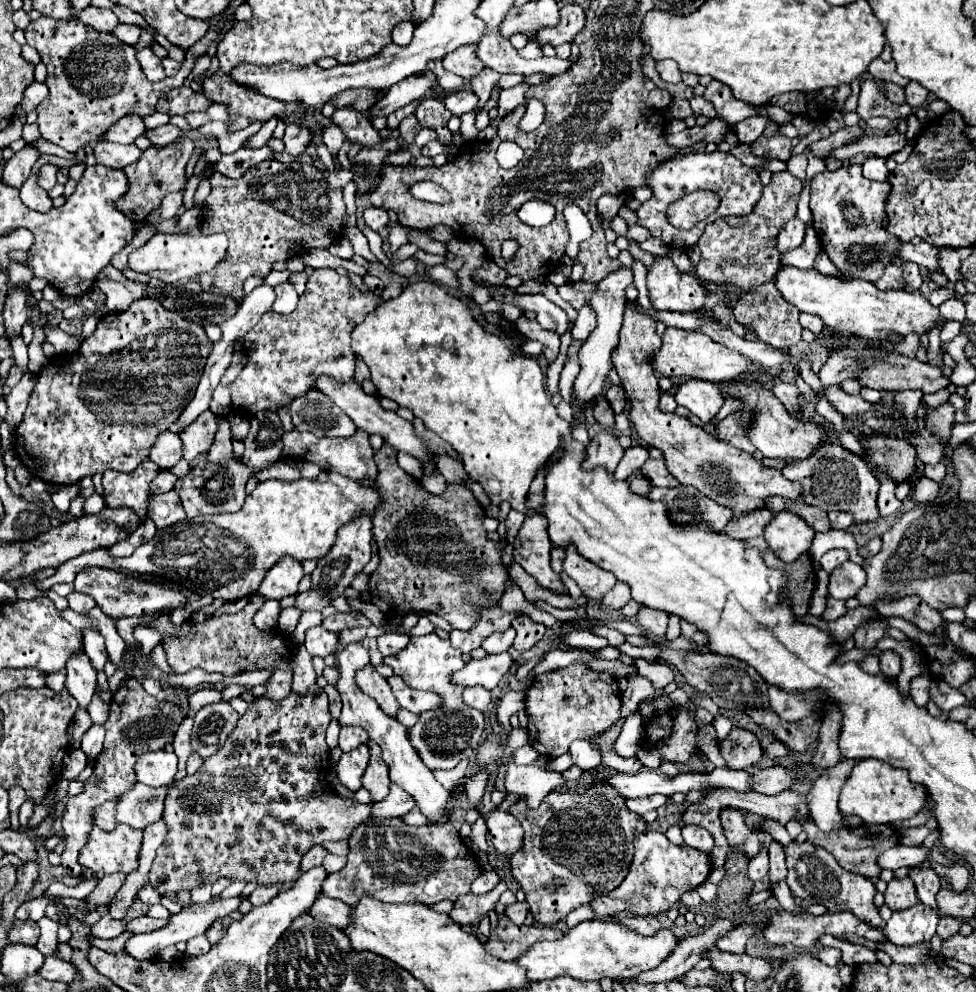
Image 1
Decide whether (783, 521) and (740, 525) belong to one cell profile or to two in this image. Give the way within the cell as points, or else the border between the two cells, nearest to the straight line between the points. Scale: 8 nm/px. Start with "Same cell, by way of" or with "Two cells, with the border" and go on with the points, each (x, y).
Two cells, with the border (763, 537), (764, 528), (767, 527), (767, 525), (770, 523), (770, 520), (772, 520), (772, 518), (775, 516), (775, 513)

